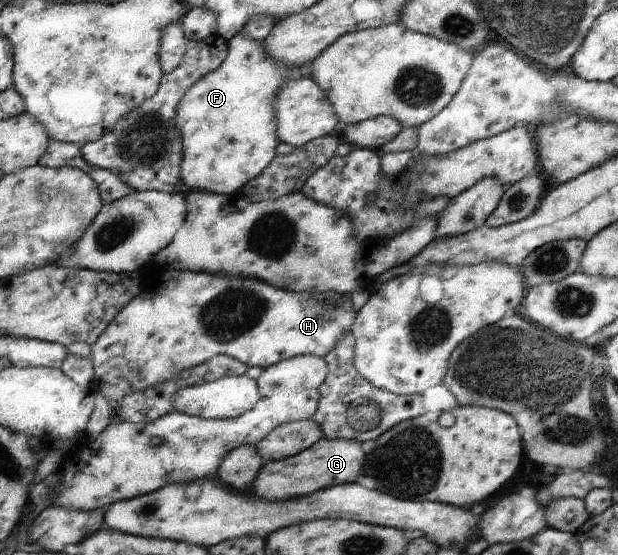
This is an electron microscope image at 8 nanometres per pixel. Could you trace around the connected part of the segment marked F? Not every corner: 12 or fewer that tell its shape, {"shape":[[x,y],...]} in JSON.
{"shape":[[227,41],[180,99],[181,181],[239,194],[280,144],[276,92],[312,77]]}

